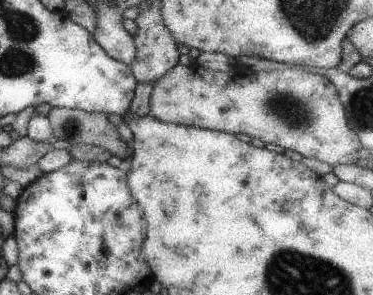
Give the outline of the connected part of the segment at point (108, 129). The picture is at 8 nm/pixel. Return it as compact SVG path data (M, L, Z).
M53 107L46 118L53 130L53 140L66 140L72 147L94 145L127 161L128 165L133 160L131 145L123 142L118 129L104 113Z

